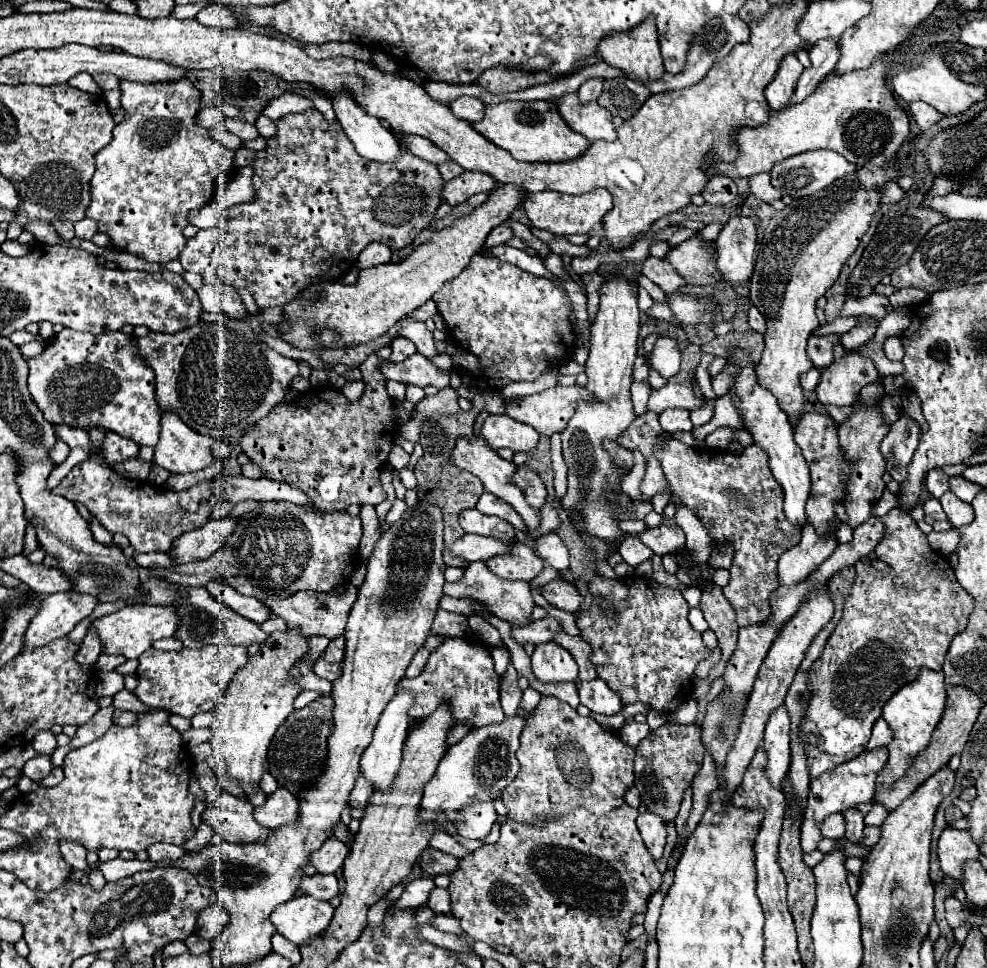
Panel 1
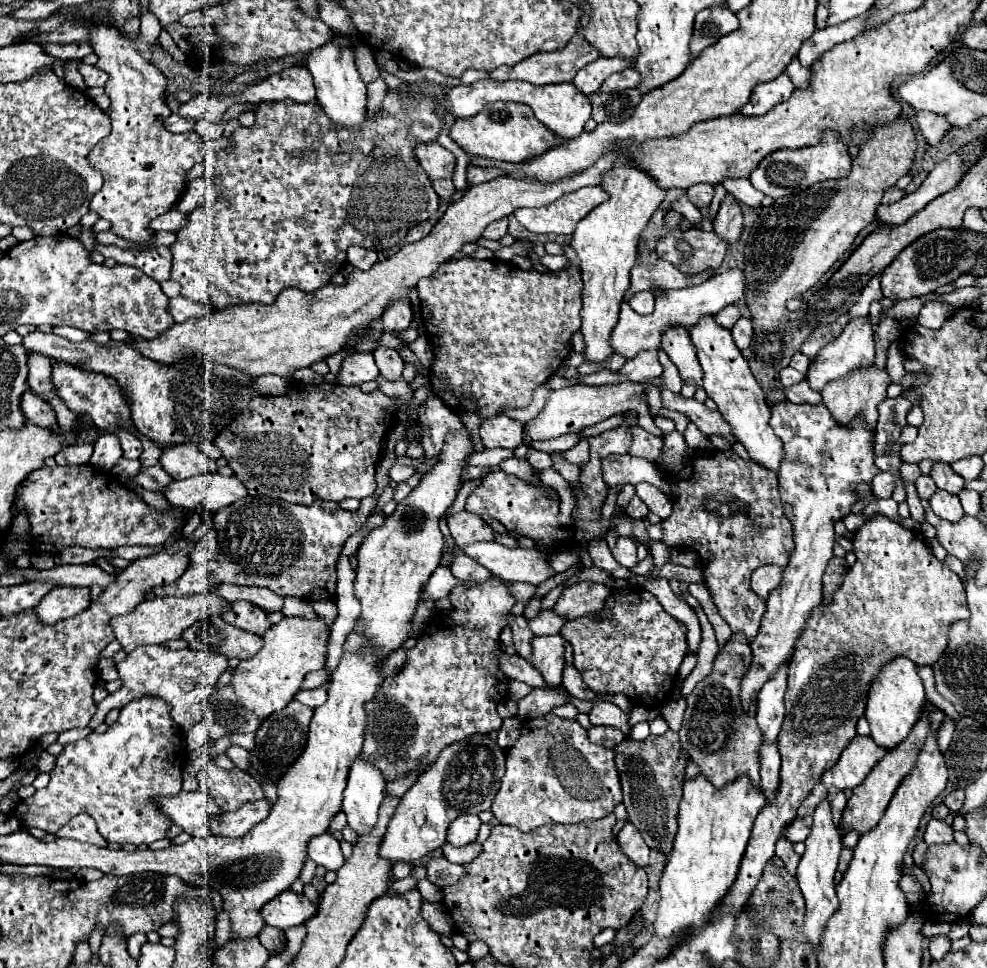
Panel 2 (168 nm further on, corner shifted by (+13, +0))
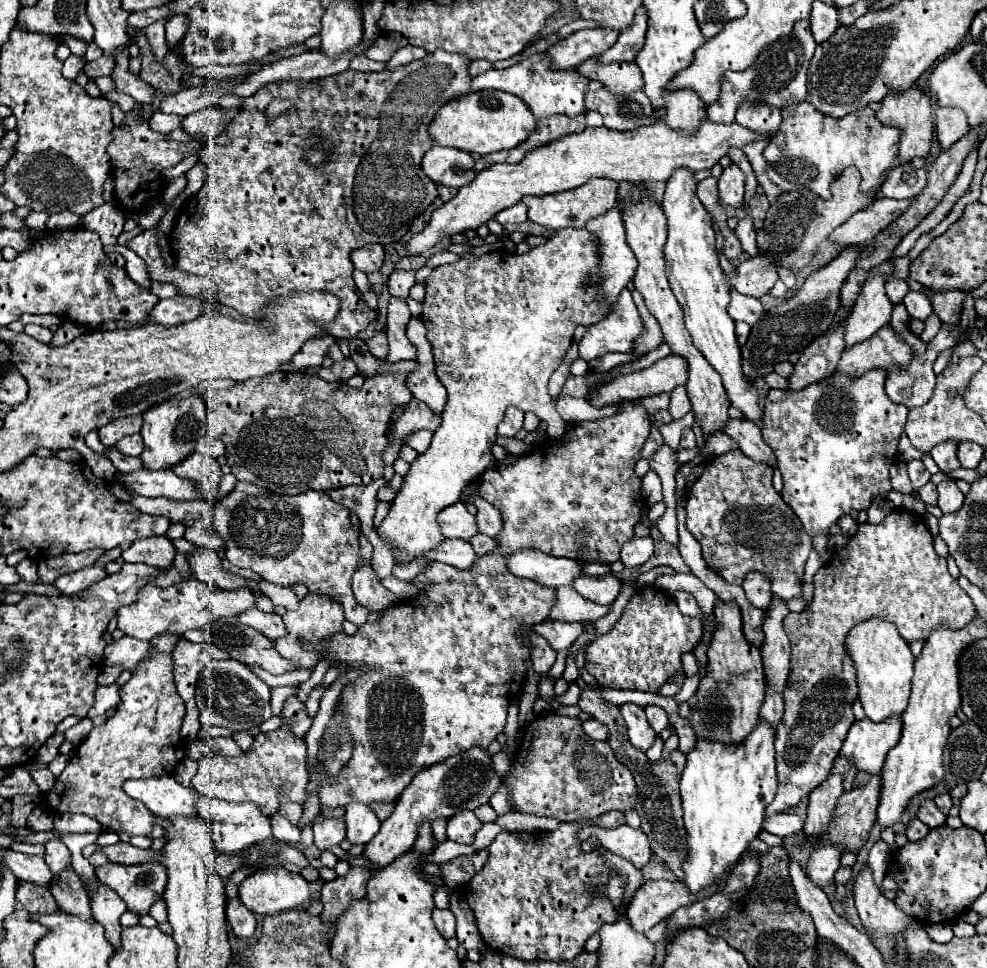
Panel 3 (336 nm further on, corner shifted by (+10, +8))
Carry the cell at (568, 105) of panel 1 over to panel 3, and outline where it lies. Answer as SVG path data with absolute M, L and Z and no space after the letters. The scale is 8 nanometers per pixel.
M543 54L531 56L511 68L505 70L489 70L477 78L471 80L471 90L479 92L479 90L503 90L509 94L515 94L519 98L523 98L523 102L531 108L531 112L535 114L535 118L547 118L553 114L563 114L569 118L577 118L585 114L585 94L589 88L589 80L583 78L577 70L551 70L549 62Z

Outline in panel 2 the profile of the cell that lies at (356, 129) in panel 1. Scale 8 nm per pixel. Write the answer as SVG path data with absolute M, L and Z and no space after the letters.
M334 40L312 50L306 58L306 66L314 76L316 98L324 108L326 116L344 128L356 130L366 120L366 84L360 80L360 74L354 66L354 48L338 46Z

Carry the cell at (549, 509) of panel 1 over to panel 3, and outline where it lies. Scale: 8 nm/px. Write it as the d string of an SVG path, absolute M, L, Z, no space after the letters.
M445 540L443 546L439 546L439 550L435 550L435 554L427 554L427 558L461 568L461 570L469 570L473 566L473 562L477 560L477 554L475 554L471 542Z

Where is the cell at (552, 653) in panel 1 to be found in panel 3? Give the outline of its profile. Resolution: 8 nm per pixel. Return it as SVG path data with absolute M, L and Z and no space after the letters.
M541 622L541 624L535 624L533 626L533 632L537 632L539 636L543 636L551 648L555 652L561 652L561 650L567 650L577 638L579 634L583 632L583 624L567 624L567 622Z

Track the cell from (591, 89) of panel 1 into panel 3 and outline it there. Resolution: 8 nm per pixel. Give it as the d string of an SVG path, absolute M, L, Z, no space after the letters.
M641 6L635 12L635 22L633 22L631 30L623 30L623 34L619 34L617 42L609 50L605 50L599 56L595 56L595 62L597 64L633 62L635 56L637 56L637 52L643 48L645 30L647 30L647 12Z

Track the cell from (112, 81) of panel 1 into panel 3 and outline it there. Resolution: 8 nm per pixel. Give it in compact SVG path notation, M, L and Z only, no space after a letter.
M101 56L101 58L93 60L93 62L85 62L85 74L87 74L89 78L109 76L111 70L113 70L113 66L115 66L115 60L111 60L111 58L107 58L107 56Z

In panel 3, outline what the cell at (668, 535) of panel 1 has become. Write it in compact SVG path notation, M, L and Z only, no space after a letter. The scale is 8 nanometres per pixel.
M741 450L707 460L703 474L687 494L687 530L701 544L705 562L721 578L741 584L747 572L759 570L771 580L773 594L791 600L801 594L801 576L811 552L811 538L807 538L795 512L781 500L771 478L771 466L747 458Z

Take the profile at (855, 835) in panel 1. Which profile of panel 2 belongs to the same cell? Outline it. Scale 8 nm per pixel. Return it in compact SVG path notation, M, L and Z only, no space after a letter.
M828 790L828 800L832 804L832 814L834 814L834 824L840 826L842 812L846 808L846 796L842 790Z

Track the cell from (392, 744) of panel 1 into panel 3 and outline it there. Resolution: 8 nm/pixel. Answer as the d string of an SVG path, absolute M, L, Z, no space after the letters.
M351 802L345 808L345 824L347 824L347 838L351 844L367 844L379 830L381 820L373 812L369 804Z

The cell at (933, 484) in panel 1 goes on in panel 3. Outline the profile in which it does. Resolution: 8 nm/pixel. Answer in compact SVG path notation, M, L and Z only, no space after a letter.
M929 480L923 488L919 488L919 498L923 500L923 502L927 502L927 504L937 504L937 486Z

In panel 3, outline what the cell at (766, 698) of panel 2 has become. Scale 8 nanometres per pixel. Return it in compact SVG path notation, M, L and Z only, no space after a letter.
M773 600L765 612L763 634L765 642L761 646L763 666L765 666L765 682L777 694L783 694L789 666L791 666L791 644L783 630L783 618L789 614L789 608L783 600Z

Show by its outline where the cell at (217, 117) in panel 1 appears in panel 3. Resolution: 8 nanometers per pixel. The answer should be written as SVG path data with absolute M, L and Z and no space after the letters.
M157 110L157 112L151 116L149 126L151 126L151 130L155 130L155 132L171 134L173 130L181 128L181 122L183 122L183 118L179 118L177 114L165 114L165 112L159 112L159 110Z

